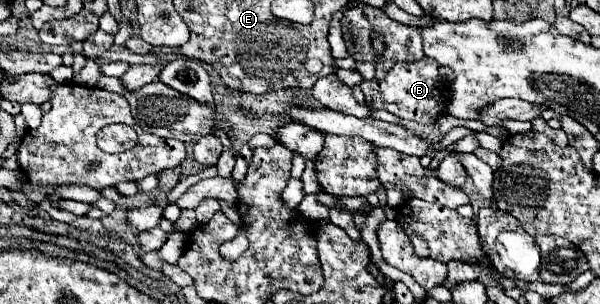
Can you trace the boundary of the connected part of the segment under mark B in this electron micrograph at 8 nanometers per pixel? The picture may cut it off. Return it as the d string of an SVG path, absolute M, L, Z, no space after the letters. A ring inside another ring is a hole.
M423 57L421 61L413 63L395 63L385 79L371 79L359 83L359 89L363 91L367 105L373 109L385 109L401 119L411 119L423 125L431 125L439 115L447 113L447 99L449 99L449 85L439 79L437 73L437 61L429 61L429 57Z

